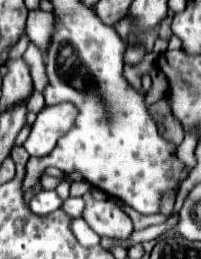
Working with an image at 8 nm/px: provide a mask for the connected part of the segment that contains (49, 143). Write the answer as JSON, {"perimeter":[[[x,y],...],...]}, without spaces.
{"perimeter":[[[61,102],[61,106],[47,106],[37,114],[31,134],[23,144],[25,150],[31,156],[49,154],[61,134],[65,134],[65,130],[73,126],[73,118],[77,118],[77,106],[73,106],[71,102]]]}

